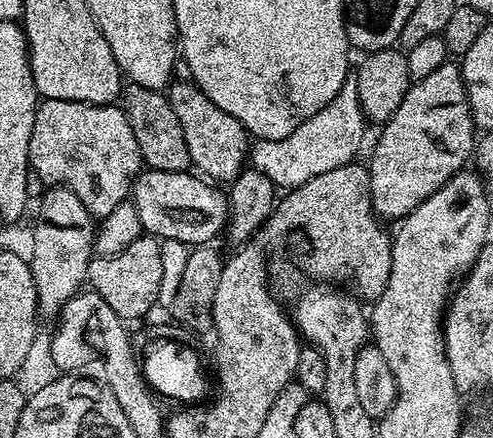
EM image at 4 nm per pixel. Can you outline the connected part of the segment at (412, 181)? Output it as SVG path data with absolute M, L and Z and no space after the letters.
M446 63L436 71L431 71L427 79L413 81L407 95L403 95L403 103L399 103L395 115L391 115L388 121L380 126L380 129L381 134L377 137L377 146L374 147L369 161L367 160L373 211L386 222L397 223L411 211L415 211L415 207L419 207L423 199L435 195L435 191L439 191L443 183L451 180L456 173L462 172L468 166L465 164L468 161L470 164L474 156L475 126L465 84L461 78L460 64Z

